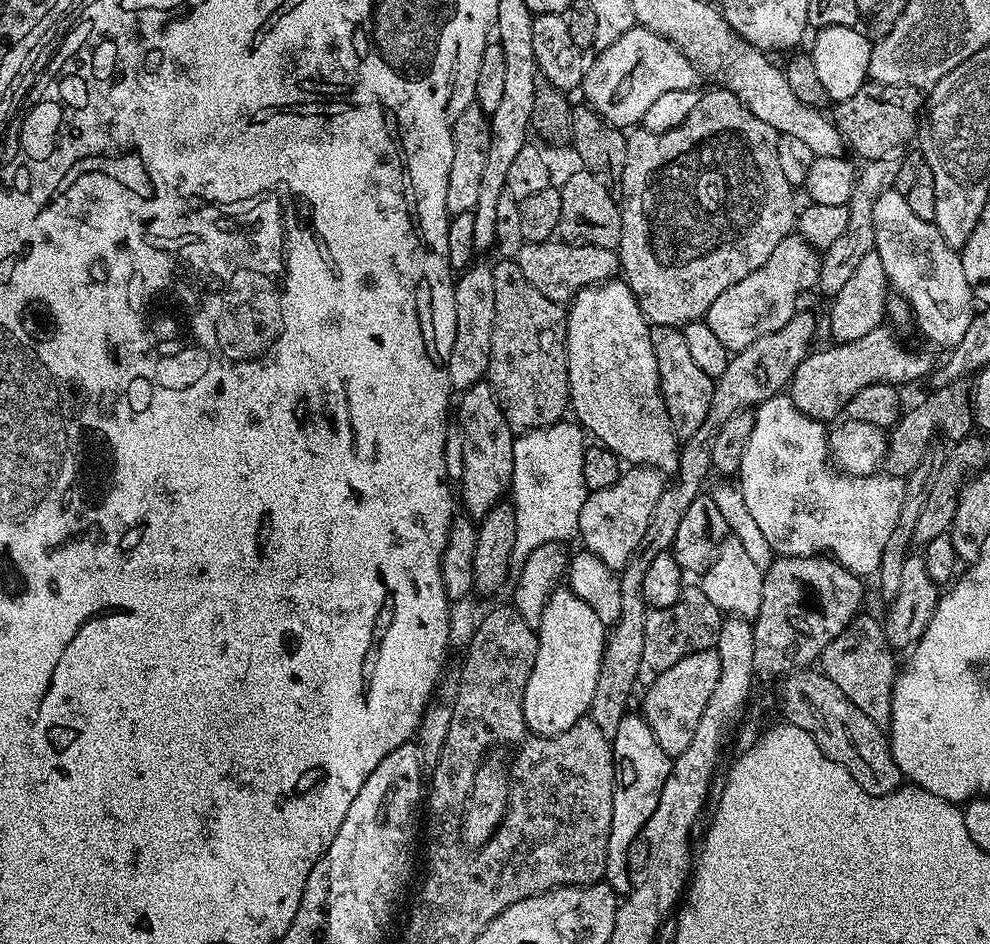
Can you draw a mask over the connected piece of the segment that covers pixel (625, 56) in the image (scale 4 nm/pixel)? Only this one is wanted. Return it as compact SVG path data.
M639 26L626 30L626 34L618 38L618 42L599 49L595 54L596 61L593 64L591 61L584 73L582 93L584 92L585 98L588 99L585 100L587 107L593 108L601 118L621 130L628 130L639 125L643 121L646 109L661 94L667 94L669 90L693 90L697 87L696 83L702 80L701 73L696 71L690 58L686 58L686 54L682 54L682 50L674 46L674 42Z

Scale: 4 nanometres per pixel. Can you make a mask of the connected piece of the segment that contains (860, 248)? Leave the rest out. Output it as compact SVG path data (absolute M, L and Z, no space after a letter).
M899 151L887 152L882 158L874 158L873 160L864 160L859 165L856 174L856 185L848 199L847 208L849 210L849 218L846 230L829 248L823 249L820 257L820 283L819 291L824 291L828 298L838 294L838 290L842 290L842 286L846 286L846 282L850 279L856 267L858 267L862 258L866 258L866 254L870 254L876 247L874 242L874 202L880 196L880 193L887 192L895 185L898 178L898 166L902 159Z

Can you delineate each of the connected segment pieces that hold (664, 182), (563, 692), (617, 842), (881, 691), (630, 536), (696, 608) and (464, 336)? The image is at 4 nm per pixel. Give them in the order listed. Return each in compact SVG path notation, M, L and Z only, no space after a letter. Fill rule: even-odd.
M723 86L713 87L713 92L704 92L701 95L698 106L690 110L686 122L682 126L674 126L674 130L666 130L662 134L654 134L643 126L636 126L627 133L626 139L626 166L622 170L622 178L618 185L618 203L622 214L622 238L618 255L620 257L620 270L624 283L630 286L632 293L636 295L638 306L642 314L647 318L649 325L662 324L671 328L680 328L686 324L693 324L695 320L704 320L707 317L710 306L714 306L715 300L725 290L730 290L734 282L742 282L746 274L754 274L774 254L778 242L782 238L793 235L797 227L798 205L794 186L786 182L782 175L782 169L778 162L778 138L780 133L774 130L774 126L766 126L762 118L758 118L749 110L742 101L729 92Z
M558 586L542 610L536 634L538 650L524 691L524 717L536 736L557 736L589 715L606 641L606 625L579 592Z
M627 714L618 723L617 733L611 738L612 758L616 766L616 785L614 786L614 814L610 822L609 848L603 879L616 886L628 880L628 851L638 840L646 822L654 814L662 795L666 778L671 774L673 757L658 746L654 730L645 722L643 715Z
M857 614L848 629L826 646L818 664L824 675L832 679L834 686L838 686L838 690L842 690L842 694L846 694L846 698L850 698L850 702L870 718L870 722L887 726L892 722L892 686L896 683L898 663L892 657L893 649L884 636L883 623L864 615Z
M632 466L621 471L614 486L589 492L582 506L578 529L579 539L584 539L583 547L598 558L602 558L602 562L606 562L606 566L610 566L613 570L623 569L648 527L655 504L665 485L665 473L647 466Z
M686 586L680 591L678 602L665 608L648 608L645 614L645 638L643 639L642 662L639 679L655 680L658 674L670 670L674 662L695 652L716 647L722 613L699 586Z
M473 263L459 273L455 281L456 329L454 346L448 359L448 373L453 389L463 390L485 379L490 362L490 338L494 334L494 278L492 269L486 263Z

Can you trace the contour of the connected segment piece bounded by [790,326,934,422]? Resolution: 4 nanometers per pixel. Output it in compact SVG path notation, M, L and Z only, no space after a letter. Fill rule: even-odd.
M888 326L870 330L870 334L854 342L837 343L836 348L824 348L821 352L809 351L808 356L794 370L790 385L790 395L798 410L813 416L821 422L829 422L836 415L847 409L850 398L866 386L875 384L912 384L915 380L923 381L934 369L932 356L928 352L908 348L902 341L896 340Z

